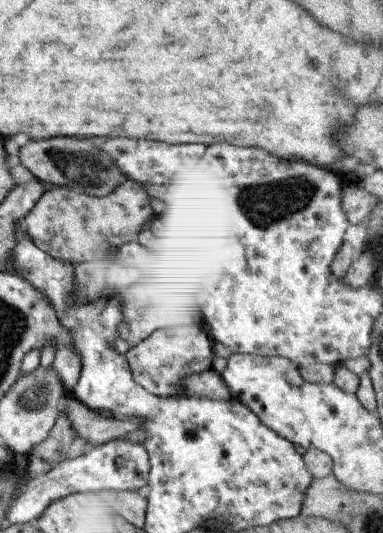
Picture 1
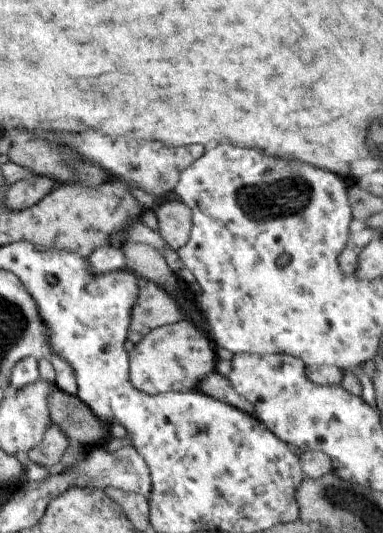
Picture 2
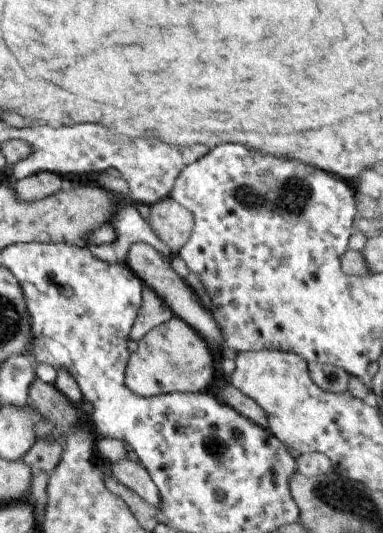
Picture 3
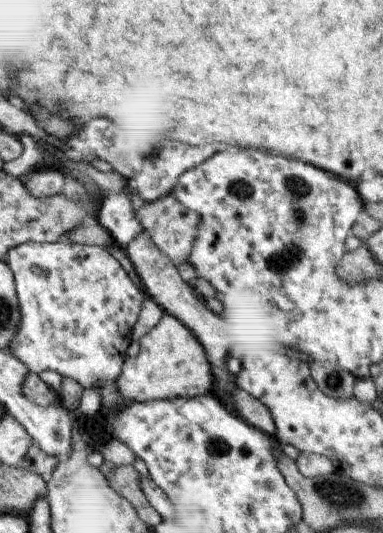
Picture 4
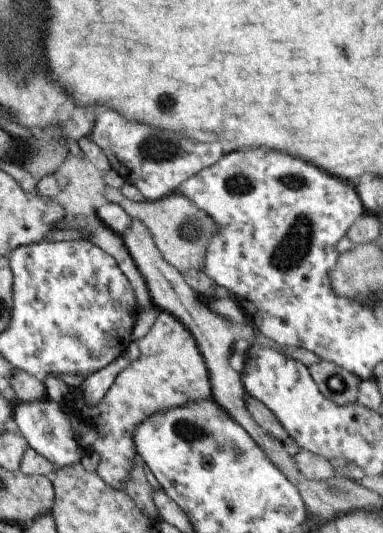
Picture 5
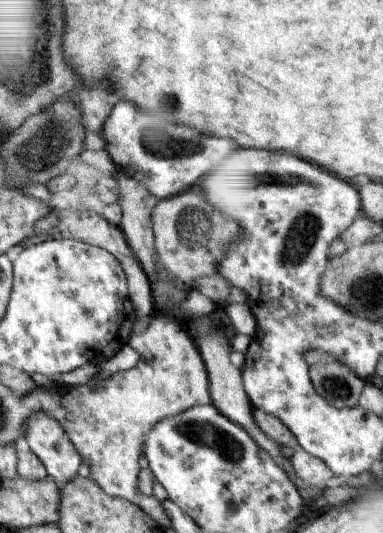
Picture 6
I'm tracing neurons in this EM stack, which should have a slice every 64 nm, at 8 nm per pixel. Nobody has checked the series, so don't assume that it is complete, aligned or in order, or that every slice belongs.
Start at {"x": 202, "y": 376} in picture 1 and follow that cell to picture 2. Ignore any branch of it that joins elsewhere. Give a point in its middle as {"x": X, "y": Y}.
{"x": 217, "y": 386}

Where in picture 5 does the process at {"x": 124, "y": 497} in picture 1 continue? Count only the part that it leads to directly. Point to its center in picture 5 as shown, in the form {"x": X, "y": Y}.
{"x": 137, "y": 488}

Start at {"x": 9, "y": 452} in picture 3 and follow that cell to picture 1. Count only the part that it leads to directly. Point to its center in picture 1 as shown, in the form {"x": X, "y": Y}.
{"x": 26, "y": 415}

